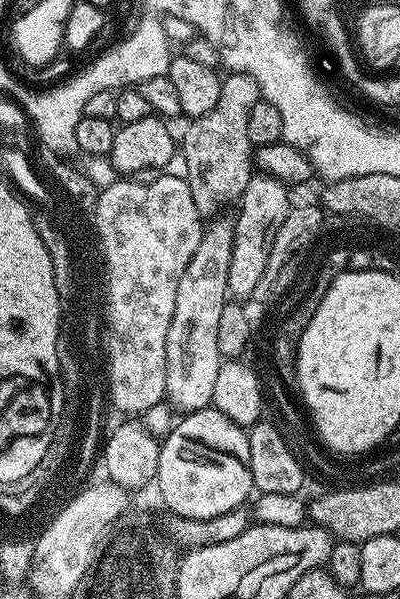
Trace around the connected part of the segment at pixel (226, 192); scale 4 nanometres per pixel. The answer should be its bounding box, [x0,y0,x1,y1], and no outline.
[180,72,261,217]

